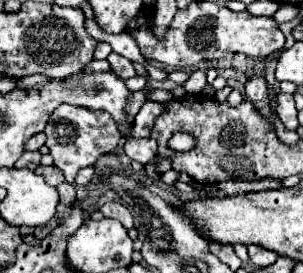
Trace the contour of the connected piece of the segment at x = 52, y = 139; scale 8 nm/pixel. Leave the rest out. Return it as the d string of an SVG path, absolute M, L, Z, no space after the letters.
M69 104L59 106L51 114L45 134L47 134L47 148L51 150L55 166L63 172L63 176L69 184L75 184L75 176L83 166L93 166L101 154L113 152L121 140L119 128L117 128L115 120L111 120L109 112L75 108Z

